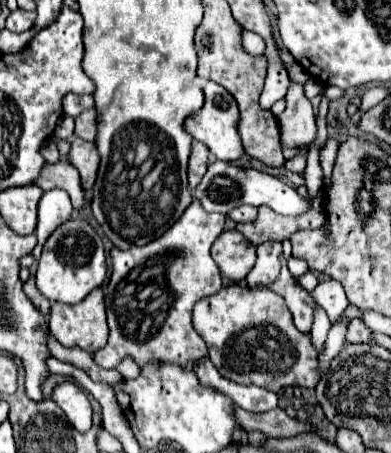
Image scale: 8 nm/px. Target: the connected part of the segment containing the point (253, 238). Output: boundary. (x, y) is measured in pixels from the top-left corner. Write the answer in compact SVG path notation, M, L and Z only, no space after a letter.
M260 206L256 222L252 222L252 224L238 224L236 230L240 234L244 234L244 238L248 242L258 246L258 244L262 244L266 240L284 242L284 240L288 240L292 236L292 232L306 230L306 228L320 230L320 228L324 228L324 224L328 224L326 214L324 212L316 212L314 208L306 216L286 218L286 216L280 216L278 212L270 210L268 206Z

